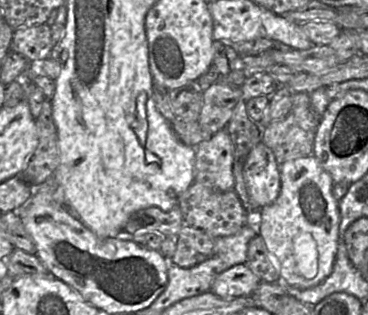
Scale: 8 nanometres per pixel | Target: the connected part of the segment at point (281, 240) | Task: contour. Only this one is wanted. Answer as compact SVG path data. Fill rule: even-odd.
M313 154L286 161L280 166L280 176L281 188L278 198L272 204L258 210L259 235L279 268L280 280L296 288L312 288L331 274L336 258L340 212L339 201L332 194L334 182Z

